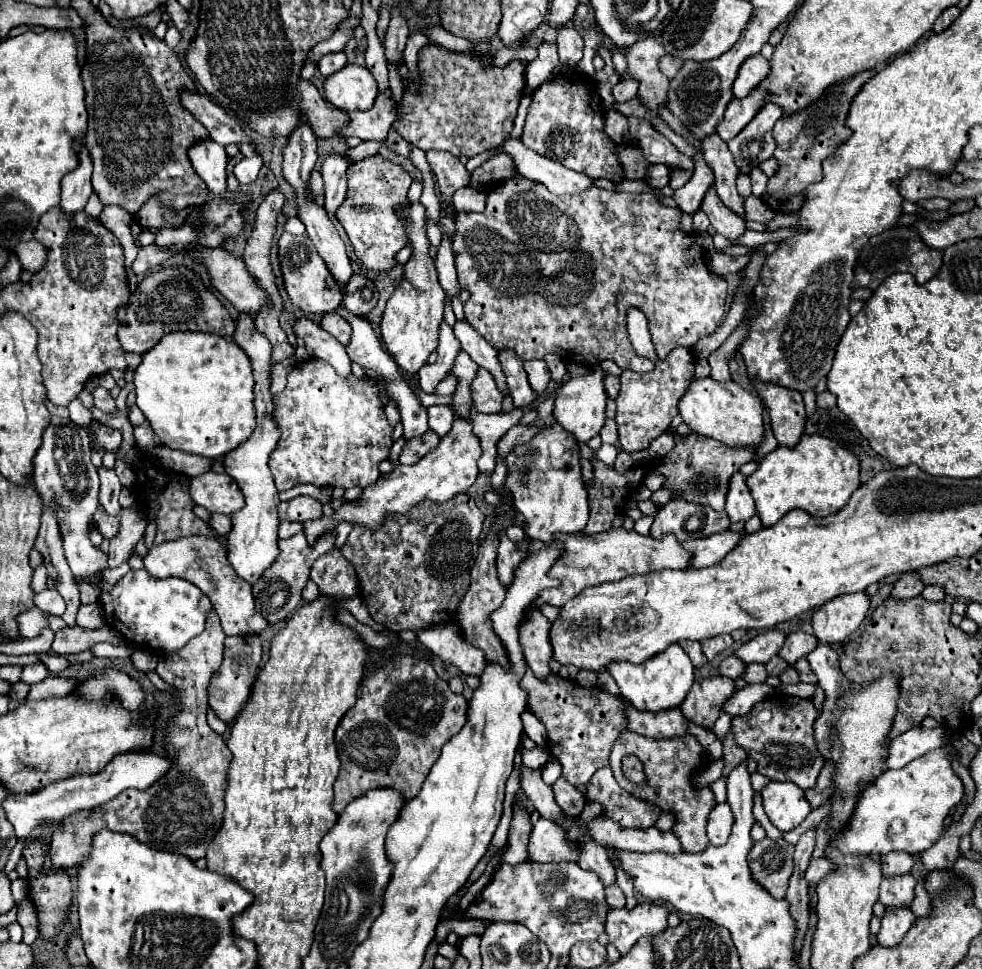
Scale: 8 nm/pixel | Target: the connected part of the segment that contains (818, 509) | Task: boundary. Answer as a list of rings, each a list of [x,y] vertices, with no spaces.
[[[804,433],[800,439],[796,447],[778,445],[746,479],[764,527],[780,521],[790,509],[804,509],[812,517],[832,515],[840,511],[860,487],[860,461],[854,453],[822,435]]]

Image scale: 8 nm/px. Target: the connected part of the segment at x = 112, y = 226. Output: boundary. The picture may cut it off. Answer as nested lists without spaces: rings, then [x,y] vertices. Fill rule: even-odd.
[[[108,205],[104,207],[102,215],[100,215],[100,223],[116,235],[116,239],[120,241],[122,249],[124,249],[124,257],[126,257],[126,274],[129,279],[129,289],[133,293],[138,285],[137,275],[132,271],[132,261],[136,259],[138,253],[138,245],[134,245],[132,235],[130,235],[130,221],[132,217],[124,213],[124,209],[118,209],[116,205]]]

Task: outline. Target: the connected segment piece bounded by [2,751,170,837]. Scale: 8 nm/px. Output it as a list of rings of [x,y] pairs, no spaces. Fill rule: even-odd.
[[[152,751],[120,753],[118,757],[114,757],[114,761],[110,761],[110,765],[106,765],[106,769],[102,769],[96,775],[74,775],[64,781],[50,783],[42,791],[36,791],[30,795],[8,795],[6,801],[2,803],[2,809],[8,817],[8,821],[14,825],[16,837],[28,837],[44,819],[60,821],[60,819],[68,817],[70,813],[76,813],[78,809],[98,807],[98,805],[106,803],[108,799],[114,799],[116,795],[120,795],[124,789],[144,791],[154,781],[158,781],[158,777],[162,777],[162,773],[166,773],[166,769],[170,769],[170,761],[166,761],[164,757],[160,757]]]

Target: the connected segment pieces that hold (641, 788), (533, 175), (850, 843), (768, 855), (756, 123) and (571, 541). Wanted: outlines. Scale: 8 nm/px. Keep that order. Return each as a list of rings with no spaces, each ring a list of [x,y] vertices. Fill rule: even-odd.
[[[622,731],[622,735],[618,737],[618,741],[614,743],[614,749],[610,753],[610,767],[614,771],[614,777],[626,791],[630,791],[638,797],[646,797],[648,801],[654,801],[662,811],[670,811],[676,815],[674,833],[678,833],[678,839],[682,841],[682,847],[688,853],[698,853],[708,845],[706,817],[714,809],[714,803],[716,803],[708,787],[694,789],[690,785],[692,773],[696,773],[698,767],[704,763],[706,763],[706,757],[702,753],[702,747],[690,735],[670,737],[670,739],[650,739],[650,737],[642,737],[638,733]],[[624,755],[636,755],[642,761],[644,775],[646,775],[644,783],[638,785],[638,783],[632,783],[630,779],[626,779],[626,775],[622,771]]]
[[[520,139],[508,141],[504,147],[504,153],[510,153],[514,157],[514,165],[520,177],[546,185],[548,191],[554,195],[574,195],[574,193],[582,193],[592,187],[590,177],[570,171],[558,161],[550,161],[526,149]]]
[[[946,747],[928,751],[910,761],[902,769],[886,769],[876,783],[868,785],[852,813],[844,833],[832,845],[842,851],[870,853],[870,851],[906,851],[922,853],[938,841],[944,831],[948,811],[964,797],[964,785],[952,769],[952,753]]]
[[[768,837],[754,843],[750,851],[750,871],[754,873],[754,879],[776,899],[786,895],[788,879],[794,869],[792,855],[794,845],[786,843],[784,839],[772,841]]]
[[[764,103],[756,113],[756,117],[750,121],[750,125],[746,125],[744,131],[740,131],[734,139],[728,141],[728,149],[740,173],[748,173],[750,167],[760,165],[762,161],[772,157],[776,149],[772,127],[780,117],[782,117],[782,109],[776,103],[772,105]]]
[[[620,527],[620,529],[610,529],[598,535],[560,533],[556,537],[566,545],[566,553],[550,569],[550,577],[560,579],[560,587],[544,589],[540,593],[540,599],[558,609],[564,607],[566,601],[570,601],[572,597],[576,597],[588,587],[594,587],[606,581],[618,581],[636,573],[644,575],[644,573],[662,571],[662,569],[688,569],[692,559],[690,553],[680,545],[680,541],[674,535],[662,535],[660,539],[654,539],[650,535],[640,535],[636,531],[626,531],[624,527]]]

